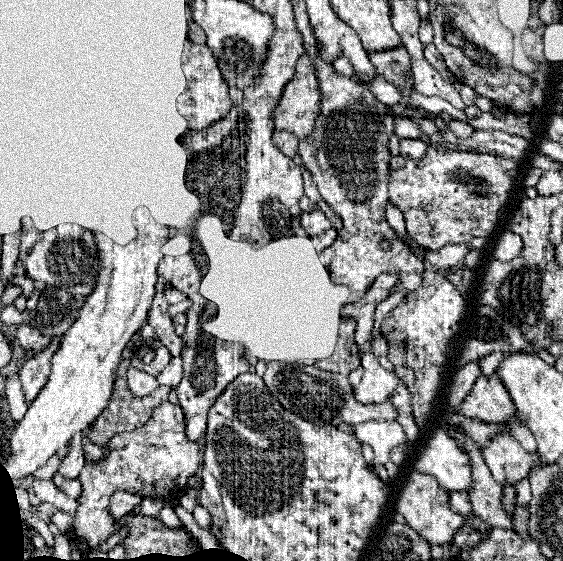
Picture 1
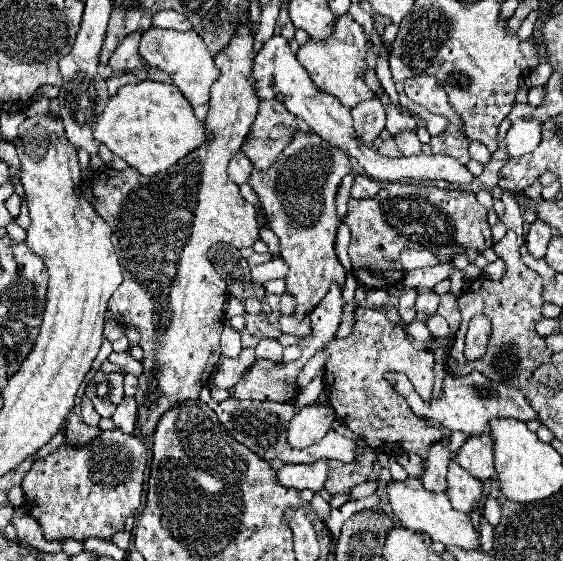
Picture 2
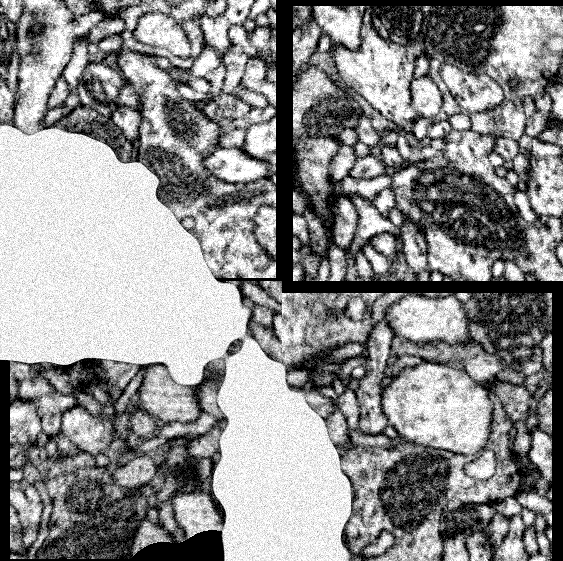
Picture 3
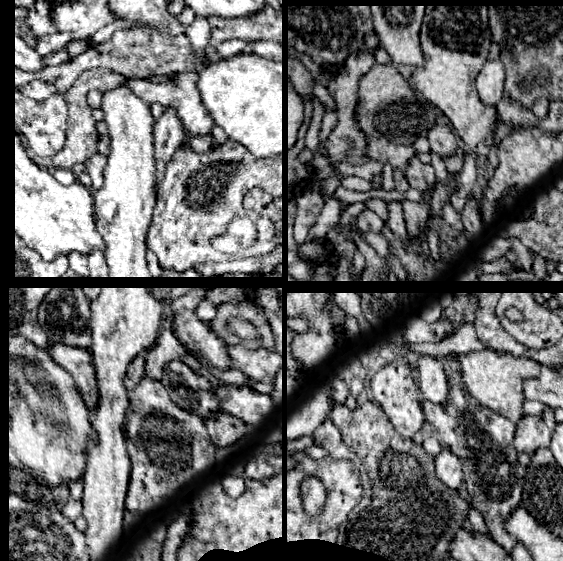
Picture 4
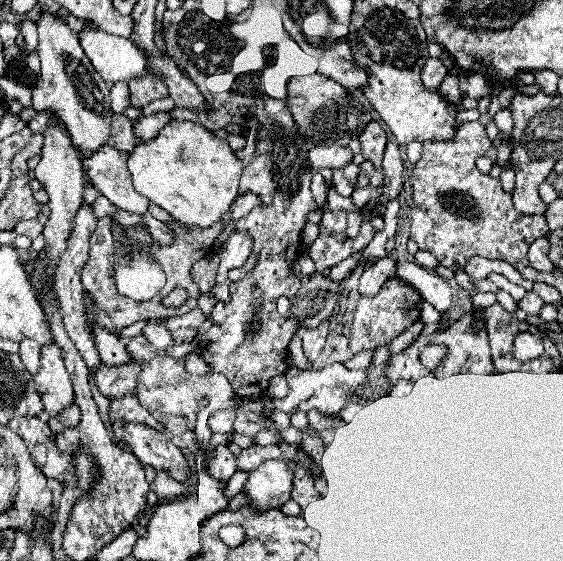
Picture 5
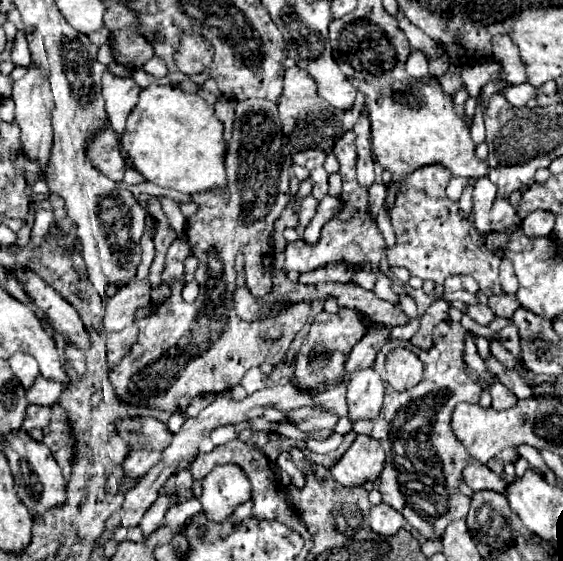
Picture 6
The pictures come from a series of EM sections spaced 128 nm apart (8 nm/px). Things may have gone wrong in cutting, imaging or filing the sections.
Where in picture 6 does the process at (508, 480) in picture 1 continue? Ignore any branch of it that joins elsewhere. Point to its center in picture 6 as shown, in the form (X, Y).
(365, 390)

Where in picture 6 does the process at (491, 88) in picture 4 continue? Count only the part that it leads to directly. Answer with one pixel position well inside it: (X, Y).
(417, 62)

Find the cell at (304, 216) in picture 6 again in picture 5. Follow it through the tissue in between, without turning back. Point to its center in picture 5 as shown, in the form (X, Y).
(336, 221)

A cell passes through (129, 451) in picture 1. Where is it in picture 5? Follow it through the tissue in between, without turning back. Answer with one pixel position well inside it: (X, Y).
(122, 494)

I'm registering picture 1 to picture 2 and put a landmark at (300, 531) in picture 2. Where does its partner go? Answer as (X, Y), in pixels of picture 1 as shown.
(361, 495)

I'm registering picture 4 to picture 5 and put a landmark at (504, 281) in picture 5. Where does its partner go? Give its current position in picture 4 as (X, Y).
(533, 261)

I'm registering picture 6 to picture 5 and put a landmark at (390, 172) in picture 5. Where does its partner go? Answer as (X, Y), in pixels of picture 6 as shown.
(361, 183)

